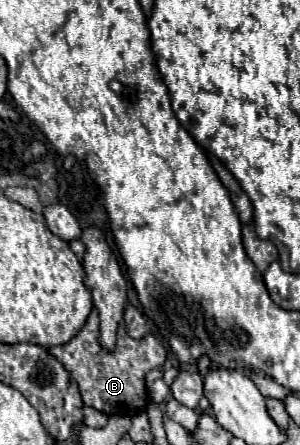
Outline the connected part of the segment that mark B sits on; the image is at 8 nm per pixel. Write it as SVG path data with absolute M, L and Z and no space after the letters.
M96 309L90 313L82 331L64 345L50 347L50 353L64 363L64 367L72 373L74 383L78 385L84 405L94 407L106 415L136 415L142 413L148 405L144 375L166 361L166 349L154 335L146 335L144 339L132 339L124 323L118 329L118 343L114 351L102 351L98 343L98 313Z

